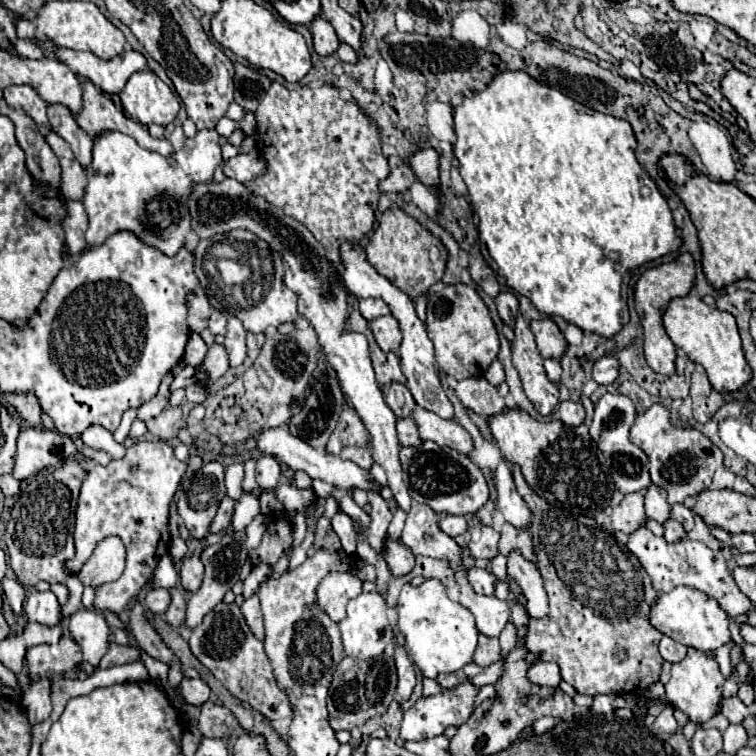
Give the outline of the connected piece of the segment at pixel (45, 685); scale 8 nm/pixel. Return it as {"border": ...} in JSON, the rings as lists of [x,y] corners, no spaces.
{"border":[[[35,679],[31,685],[23,687],[23,701],[21,701],[29,723],[37,725],[51,715],[51,679]]]}

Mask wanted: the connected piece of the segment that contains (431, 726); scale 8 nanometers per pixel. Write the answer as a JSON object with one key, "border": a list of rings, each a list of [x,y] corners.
{"border":[[[463,681],[451,689],[445,689],[443,693],[431,695],[431,697],[421,697],[409,711],[403,713],[403,723],[401,723],[401,739],[403,741],[421,741],[427,737],[437,737],[441,735],[449,725],[463,725],[471,713],[473,713],[473,705],[475,705],[475,697],[479,693],[479,687],[475,687],[469,681]]]}

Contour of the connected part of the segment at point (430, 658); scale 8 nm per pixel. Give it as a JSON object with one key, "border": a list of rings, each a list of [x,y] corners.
{"border":[[[427,579],[419,587],[407,583],[401,591],[397,613],[397,629],[405,637],[405,645],[413,663],[425,677],[435,679],[437,673],[453,673],[471,663],[479,635],[475,617],[467,607],[447,597],[445,585],[439,579]]]}

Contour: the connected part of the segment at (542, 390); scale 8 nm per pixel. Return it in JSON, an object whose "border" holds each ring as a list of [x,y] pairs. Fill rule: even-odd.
{"border":[[[521,313],[515,319],[513,331],[515,331],[515,339],[511,343],[513,365],[519,371],[525,395],[541,415],[549,415],[551,409],[559,403],[559,389],[555,383],[547,379],[543,369],[543,357],[539,355],[535,337],[529,331],[529,323],[523,319]]]}

